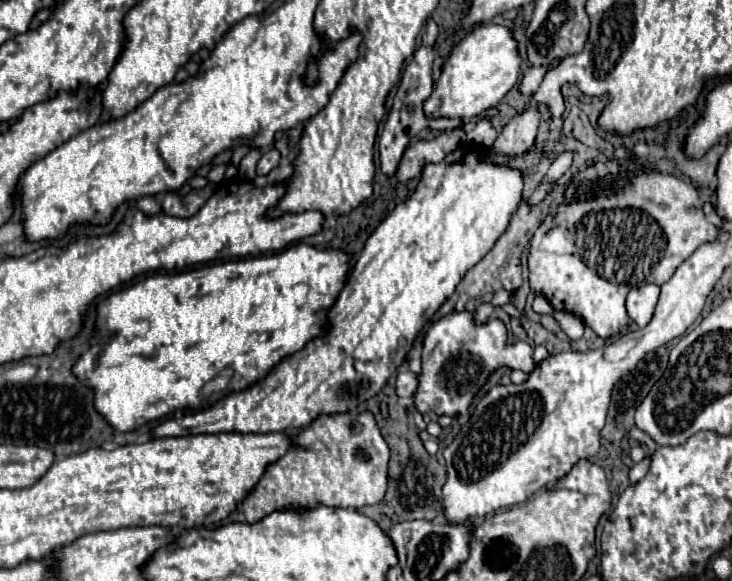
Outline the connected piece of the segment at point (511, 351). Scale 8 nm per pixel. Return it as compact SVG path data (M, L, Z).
M453 311L443 315L439 321L433 321L425 333L421 373L417 375L419 385L413 395L413 405L419 413L433 411L435 415L449 417L463 415L477 391L499 367L531 373L535 367L533 347L525 341L509 343L507 329L501 319L477 325L473 321L473 311Z

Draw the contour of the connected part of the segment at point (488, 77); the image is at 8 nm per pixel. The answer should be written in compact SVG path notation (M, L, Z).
M481 25L481 27L473 29L451 49L449 57L445 59L445 63L441 67L441 75L439 75L437 83L433 85L433 93L423 103L425 117L427 119L437 119L437 117L471 119L471 117L477 117L481 111L495 107L503 99L503 95L511 87L517 85L519 75L521 75L519 65L521 65L521 57L517 55L517 43L515 43L515 39L507 27L503 27L503 25Z

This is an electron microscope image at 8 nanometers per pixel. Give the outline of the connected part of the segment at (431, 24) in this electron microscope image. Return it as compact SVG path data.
M429 19L426 25L426 31L422 37L422 43L425 46L433 46L439 34L439 29L434 20Z

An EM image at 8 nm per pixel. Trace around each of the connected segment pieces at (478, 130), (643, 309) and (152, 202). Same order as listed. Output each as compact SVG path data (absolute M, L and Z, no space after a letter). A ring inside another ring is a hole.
M479 119L477 125L473 127L471 133L467 133L467 139L473 141L473 145L483 145L483 147L491 147L497 139L495 129L491 127L491 123L487 119Z
M639 285L639 287L633 287L629 291L627 313L637 323L637 327L645 327L651 321L657 299L659 299L659 287L657 285Z
M143 197L143 199L139 199L137 207L141 211L145 211L145 215L157 215L161 211L161 205L159 205L159 201L155 197Z

